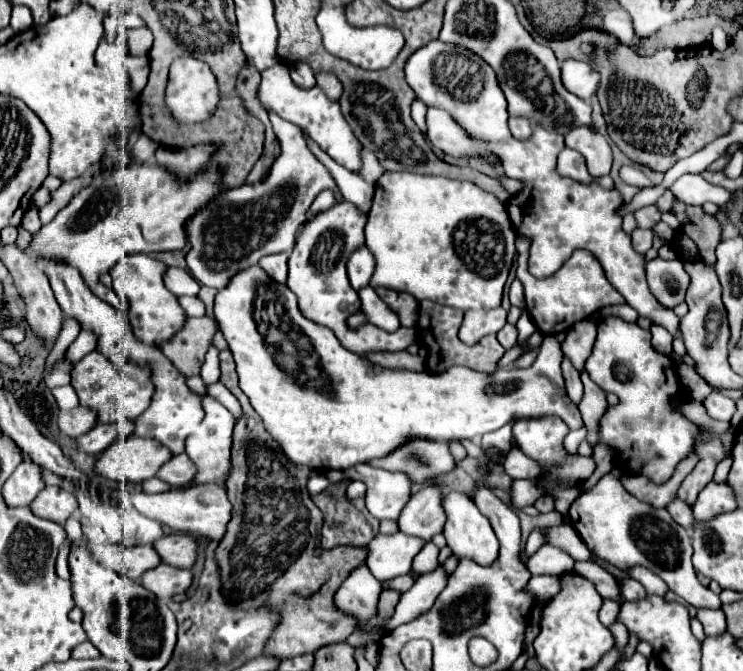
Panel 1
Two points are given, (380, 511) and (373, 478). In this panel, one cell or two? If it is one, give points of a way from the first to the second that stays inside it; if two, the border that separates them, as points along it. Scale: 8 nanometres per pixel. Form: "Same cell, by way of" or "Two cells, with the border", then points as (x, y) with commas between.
Same cell, by way of (372, 495)

